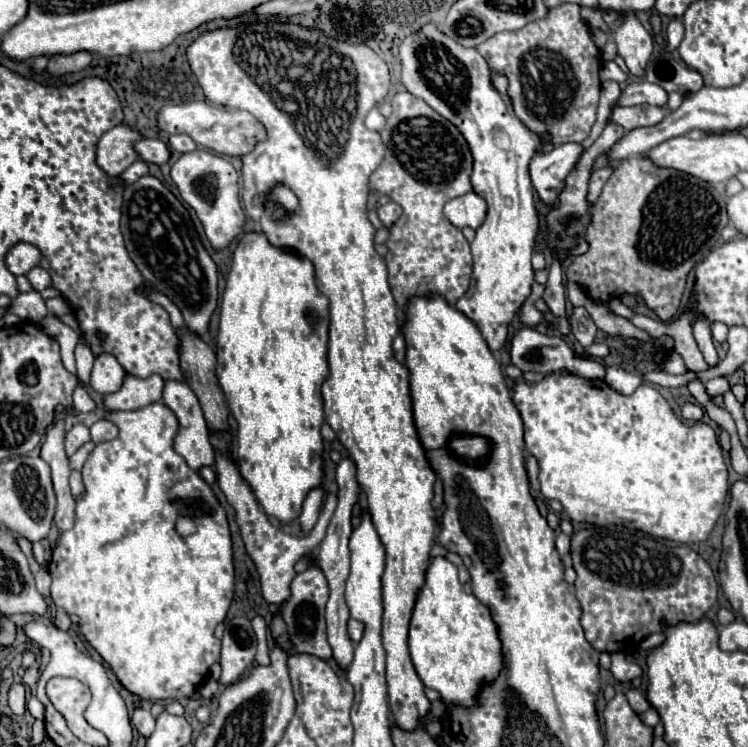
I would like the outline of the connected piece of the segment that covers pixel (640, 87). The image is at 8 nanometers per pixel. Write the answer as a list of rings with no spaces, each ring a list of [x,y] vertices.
[[[639,80],[639,82],[627,84],[627,88],[621,92],[621,98],[617,100],[617,104],[621,104],[621,106],[651,104],[651,106],[663,108],[667,104],[667,98],[669,98],[669,94],[659,84]]]

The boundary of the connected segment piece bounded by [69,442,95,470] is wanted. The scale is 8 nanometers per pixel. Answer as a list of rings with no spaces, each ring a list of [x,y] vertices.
[[[87,442],[85,446],[81,446],[81,448],[69,458],[71,468],[73,468],[73,470],[81,470],[83,464],[85,464],[85,460],[87,460],[87,456],[89,456],[89,452],[93,452],[93,448],[95,448],[95,442]]]

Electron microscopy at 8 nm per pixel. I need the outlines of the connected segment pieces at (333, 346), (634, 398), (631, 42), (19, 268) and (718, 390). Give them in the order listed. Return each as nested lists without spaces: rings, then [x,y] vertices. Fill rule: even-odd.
[[[243,24],[207,32],[187,48],[187,58],[211,104],[251,112],[269,134],[267,142],[259,142],[251,154],[241,158],[241,200],[247,212],[245,230],[253,226],[253,230],[265,232],[273,246],[309,258],[315,266],[317,288],[329,298],[329,378],[323,382],[325,420],[357,466],[357,480],[367,494],[369,514],[385,544],[385,612],[381,638],[386,652],[388,703],[397,726],[413,730],[419,720],[427,716],[431,706],[425,696],[425,686],[413,668],[407,638],[413,604],[417,592],[425,586],[429,550],[435,540],[435,512],[431,508],[435,472],[429,468],[413,424],[407,368],[393,358],[391,344],[401,326],[399,308],[387,284],[385,262],[373,248],[375,228],[367,220],[365,208],[369,198],[367,182],[383,160],[383,144],[377,132],[365,128],[363,118],[373,106],[379,106],[389,92],[387,64],[367,46],[333,40],[319,30],[299,28],[295,24]],[[279,184],[289,186],[297,194],[299,206],[295,212],[287,212],[279,202],[271,200],[271,190]]]
[[[555,372],[555,374],[547,374],[541,382],[537,384],[529,384],[529,382],[517,382],[515,384],[515,394],[513,394],[513,402],[517,406],[517,410],[521,412],[523,418],[523,426],[525,426],[525,444],[529,448],[529,452],[537,458],[539,462],[539,482],[541,482],[541,492],[545,498],[555,498],[563,504],[565,514],[571,518],[571,522],[587,522],[587,524],[597,524],[597,526],[607,526],[607,524],[623,524],[627,528],[633,530],[641,530],[647,532],[651,536],[657,538],[667,538],[667,540],[675,540],[681,544],[693,544],[693,542],[701,542],[709,536],[709,532],[713,530],[717,518],[723,512],[725,506],[725,498],[729,492],[729,482],[727,482],[727,466],[725,466],[725,458],[723,458],[723,450],[719,446],[717,434],[715,430],[705,424],[705,422],[695,422],[695,424],[685,424],[681,422],[669,402],[651,386],[639,386],[631,396],[623,396],[619,392],[615,392],[605,380],[587,380],[575,374],[567,374],[567,372]]]
[[[627,12],[623,24],[617,26],[615,44],[617,44],[619,56],[625,60],[629,72],[635,78],[643,78],[647,60],[649,60],[649,56],[653,52],[653,38],[641,26],[635,12]]]
[[[19,242],[15,244],[9,252],[7,252],[7,268],[19,276],[19,274],[27,274],[33,266],[39,264],[41,252],[27,242]]]
[[[713,378],[713,380],[707,380],[707,382],[705,382],[705,392],[707,392],[707,396],[709,396],[711,400],[723,396],[727,390],[729,390],[727,378]]]

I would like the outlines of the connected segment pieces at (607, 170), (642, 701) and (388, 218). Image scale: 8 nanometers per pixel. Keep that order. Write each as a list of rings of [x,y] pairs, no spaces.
[[[607,164],[607,166],[601,166],[601,168],[597,168],[593,174],[591,174],[591,182],[589,182],[589,202],[593,204],[597,198],[599,198],[599,194],[601,194],[601,188],[603,188],[603,184],[607,182],[607,178],[613,174],[613,168]]]
[[[631,688],[631,690],[627,692],[627,700],[629,700],[631,708],[633,708],[637,714],[649,710],[649,702],[647,702],[647,698],[645,698],[639,690],[635,690],[635,688]]]
[[[389,202],[389,204],[377,208],[377,216],[379,216],[379,220],[381,220],[385,226],[391,226],[391,224],[399,218],[399,214],[401,214],[401,206],[395,204],[395,202]]]

